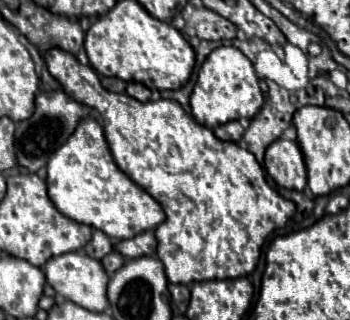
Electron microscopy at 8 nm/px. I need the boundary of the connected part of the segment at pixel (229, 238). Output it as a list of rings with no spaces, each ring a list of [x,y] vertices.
[[[50,51],[44,61],[68,95],[74,95],[74,99],[94,107],[102,115],[106,141],[118,167],[162,205],[166,221],[158,225],[156,239],[158,257],[164,263],[168,281],[192,285],[196,281],[238,279],[250,275],[258,265],[266,237],[272,231],[282,229],[296,213],[296,205],[266,183],[266,175],[254,155],[238,143],[216,139],[212,129],[200,125],[176,101],[160,99],[138,103],[126,93],[110,93],[102,89],[98,75],[74,59],[74,55],[66,55],[66,51]]]

